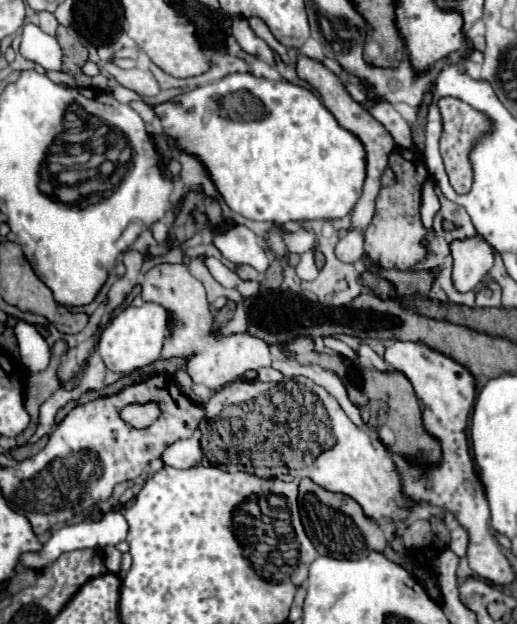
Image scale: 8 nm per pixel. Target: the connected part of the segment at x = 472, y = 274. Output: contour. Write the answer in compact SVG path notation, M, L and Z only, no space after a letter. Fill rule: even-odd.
M482 237L454 241L450 249L454 257L454 271L452 271L454 287L462 293L472 291L488 275L492 267L494 261L492 249Z

